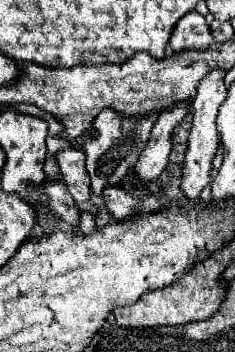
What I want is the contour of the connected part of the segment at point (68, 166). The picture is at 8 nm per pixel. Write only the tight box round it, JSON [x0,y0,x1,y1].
[56,148,90,202]

